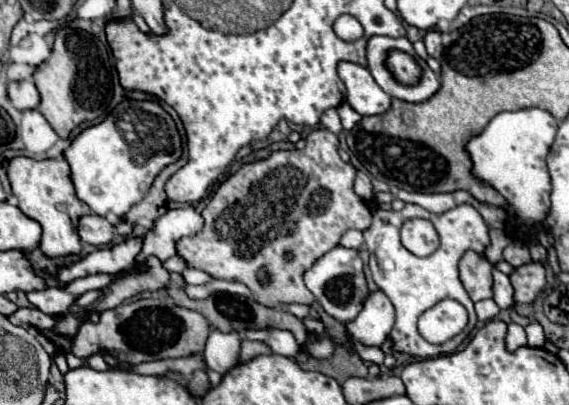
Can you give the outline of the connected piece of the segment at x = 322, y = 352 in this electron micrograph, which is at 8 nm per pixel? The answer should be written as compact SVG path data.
M310 337L308 345L306 345L304 349L306 349L312 357L316 357L316 359L326 359L326 357L330 357L330 355L332 355L334 345L332 345L332 341L330 341L330 339L320 339L320 341L314 341L314 339Z

